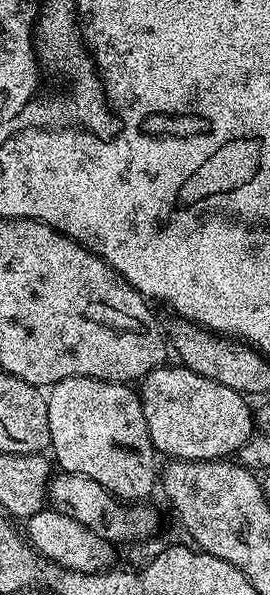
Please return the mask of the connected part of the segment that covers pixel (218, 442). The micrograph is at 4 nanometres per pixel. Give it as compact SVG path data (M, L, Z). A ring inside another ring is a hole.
M183 364L172 365L151 370L138 386L152 447L181 462L215 462L235 455L254 437L254 410L248 407L249 399Z

